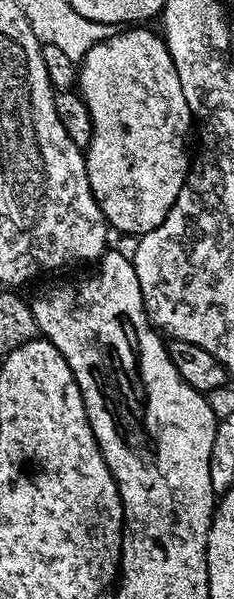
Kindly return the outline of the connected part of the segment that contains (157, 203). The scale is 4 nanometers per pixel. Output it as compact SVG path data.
M139 25L136 26L134 29L121 29L117 32L110 34L109 38L104 39L103 41L99 41L99 45L95 45L89 52L86 53L85 56L79 61L79 70L78 70L78 82L77 87L79 90L80 97L83 102L86 103L86 107L90 113L90 117L92 119L92 137L90 137L90 141L85 148L86 152L86 159L85 164L87 165L87 173L88 173L88 181L91 183L92 195L96 199L96 203L100 207L100 211L103 212L105 220L109 225L115 230L116 227L121 225L121 230L119 231L120 234L129 235L130 233L133 234L133 237L139 237L147 232L150 232L151 229L157 228L163 220L166 219L167 213L170 212L171 205L175 203L175 198L178 197L180 189L185 184L186 173L189 171L189 164L191 162L191 153L189 155L189 131L192 129L194 130L195 127L195 120L193 118L193 114L191 113L191 109L187 105L187 97L183 94L183 85L179 82L179 73L175 73L175 61L171 61L171 53L167 49L167 45L165 44L164 38L160 34L157 35L153 31L148 31L148 26Z

